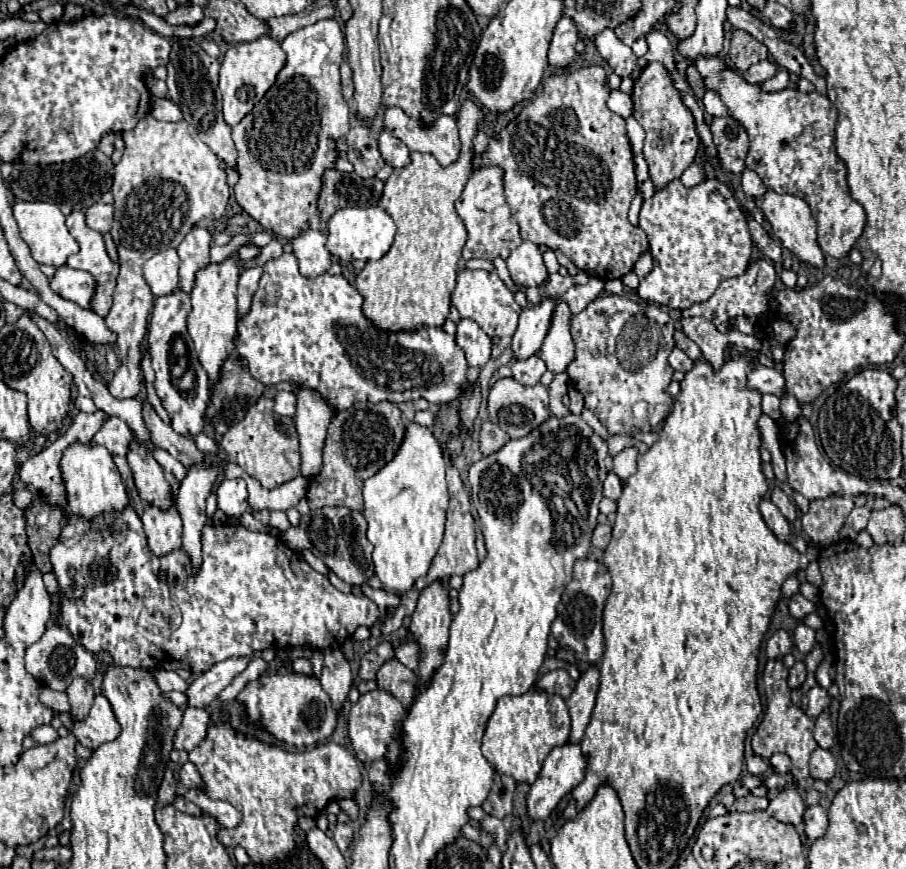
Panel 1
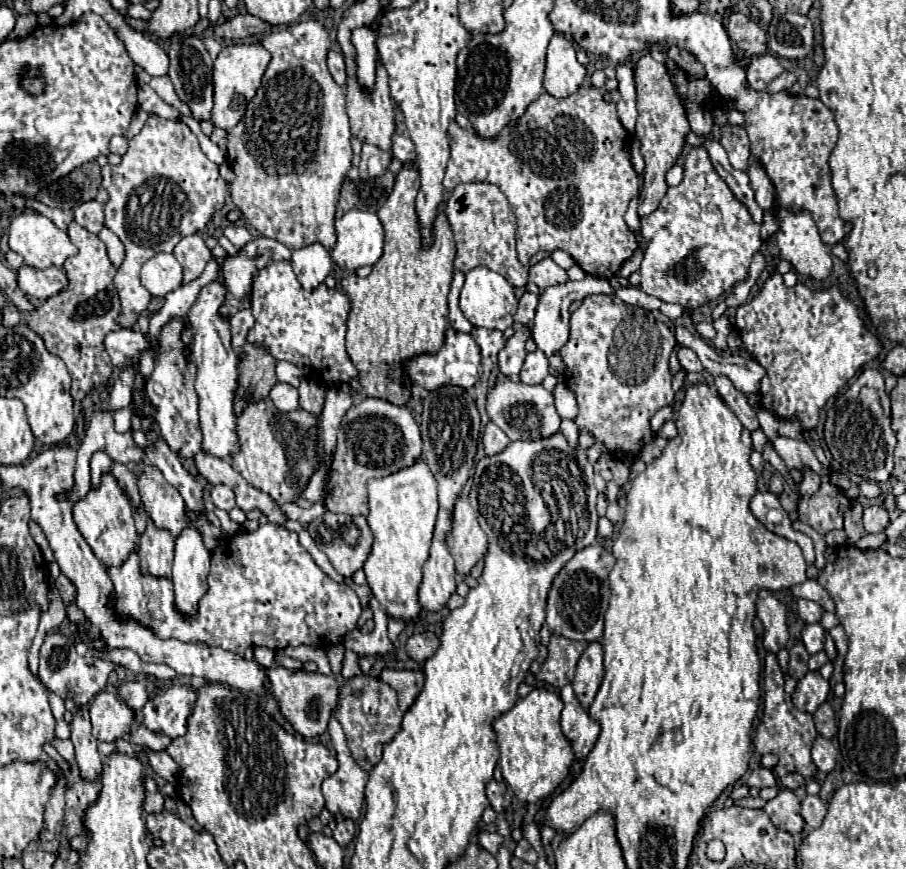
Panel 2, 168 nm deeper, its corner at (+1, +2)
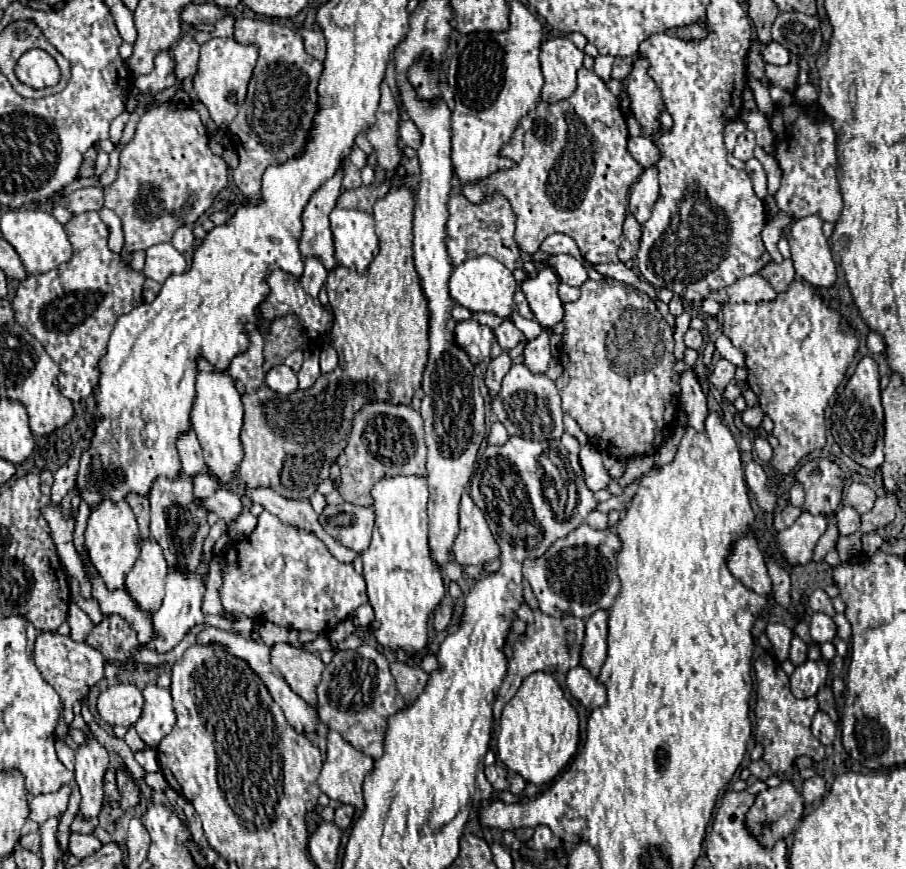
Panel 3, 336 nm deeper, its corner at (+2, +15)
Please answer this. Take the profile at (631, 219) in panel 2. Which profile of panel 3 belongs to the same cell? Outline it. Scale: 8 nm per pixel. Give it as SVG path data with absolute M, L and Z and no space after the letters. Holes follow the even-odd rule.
M627 214L625 226L623 226L623 234L619 238L619 242L621 242L619 244L619 260L621 262L627 262L627 260L637 256L639 240L641 240L641 226L631 214Z

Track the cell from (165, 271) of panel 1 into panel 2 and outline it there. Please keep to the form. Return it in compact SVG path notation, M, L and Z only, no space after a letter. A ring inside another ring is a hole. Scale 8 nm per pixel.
M158 253L144 263L140 279L152 295L166 295L180 287L182 267L172 253Z

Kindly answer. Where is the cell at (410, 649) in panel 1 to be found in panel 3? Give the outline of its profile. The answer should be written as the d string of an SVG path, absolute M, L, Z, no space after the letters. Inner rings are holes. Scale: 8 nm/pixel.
M449 604L439 606L439 608L435 610L435 614L433 614L433 626L435 626L435 630L437 630L437 632L445 630L445 628L449 626L449 622L451 622L451 616L453 616L453 608L451 608Z

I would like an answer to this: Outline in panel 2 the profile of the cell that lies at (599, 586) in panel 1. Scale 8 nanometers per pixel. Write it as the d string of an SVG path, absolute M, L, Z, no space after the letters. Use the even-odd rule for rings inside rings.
M590 545L578 551L564 569L556 575L550 595L548 595L548 615L546 625L552 635L562 635L584 645L602 639L604 631L604 611L610 599L608 573L612 571L616 559L602 545Z

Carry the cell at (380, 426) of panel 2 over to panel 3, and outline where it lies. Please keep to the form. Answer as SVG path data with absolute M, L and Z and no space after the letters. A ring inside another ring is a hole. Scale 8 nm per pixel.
M387 402L367 404L359 414L355 414L347 448L337 460L341 468L341 484L337 490L345 498L345 502L351 502L355 506L373 506L371 488L375 486L375 482L389 476L425 476L425 454L427 448L423 440L423 418L419 412L415 412L411 406L393 406Z

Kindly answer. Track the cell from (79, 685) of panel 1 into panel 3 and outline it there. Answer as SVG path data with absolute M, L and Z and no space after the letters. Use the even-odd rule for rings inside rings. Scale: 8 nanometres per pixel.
M91 734L75 754L75 780L81 790L81 806L75 818L95 818L103 808L103 778L109 766L107 750Z

